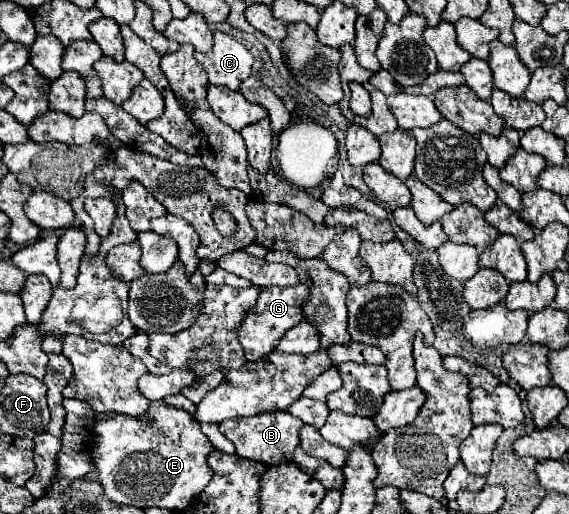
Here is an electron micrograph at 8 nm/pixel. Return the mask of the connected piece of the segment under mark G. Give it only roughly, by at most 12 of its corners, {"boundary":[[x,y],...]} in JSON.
{"boundary":[[305,284],[261,288],[237,328],[259,360],[303,320]]}

